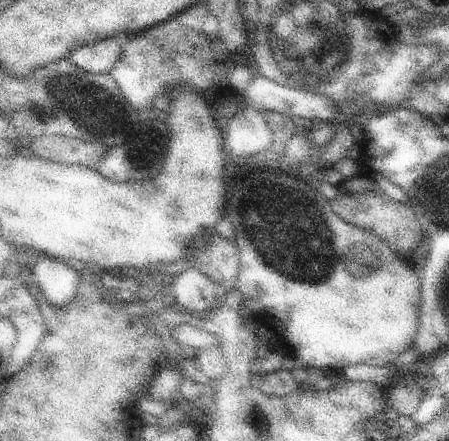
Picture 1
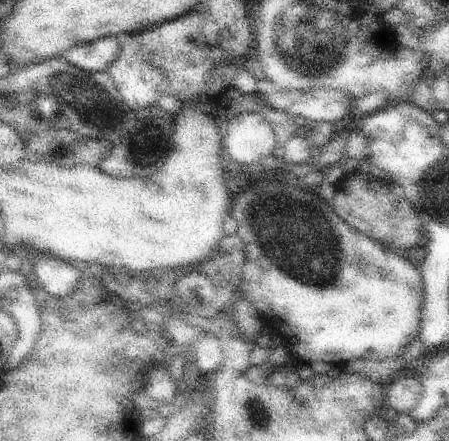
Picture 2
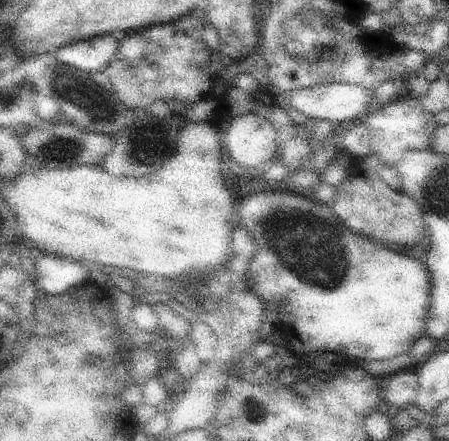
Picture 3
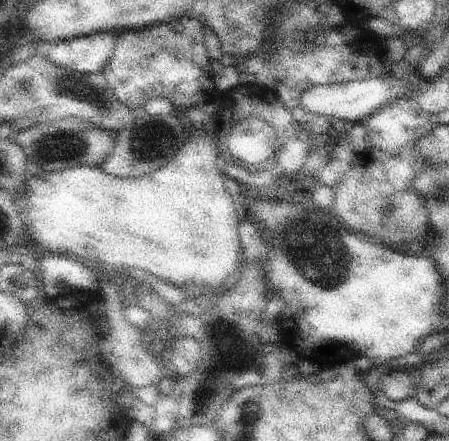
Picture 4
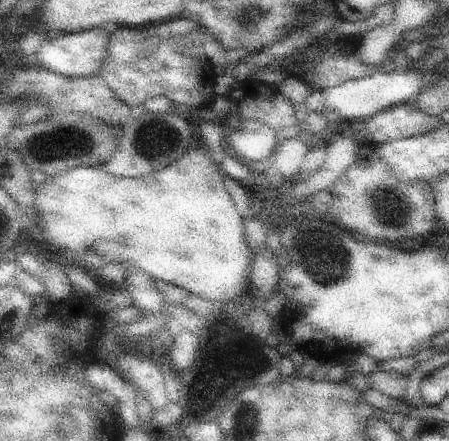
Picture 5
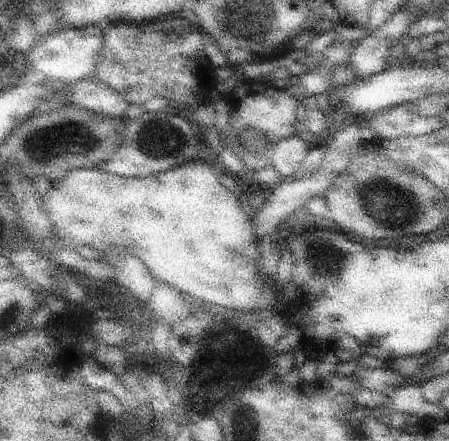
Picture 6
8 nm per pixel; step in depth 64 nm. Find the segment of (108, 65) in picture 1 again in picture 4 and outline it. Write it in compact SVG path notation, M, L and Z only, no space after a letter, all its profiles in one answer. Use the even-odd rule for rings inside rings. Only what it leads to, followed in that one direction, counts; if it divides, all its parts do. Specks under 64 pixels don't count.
M101 30L101 32L87 34L87 36L75 36L71 40L59 40L59 42L53 42L53 44L43 42L39 46L41 48L37 50L37 54L51 60L55 66L61 66L63 70L77 72L77 74L97 74L111 60L111 54L113 54L113 48L115 48L115 32Z

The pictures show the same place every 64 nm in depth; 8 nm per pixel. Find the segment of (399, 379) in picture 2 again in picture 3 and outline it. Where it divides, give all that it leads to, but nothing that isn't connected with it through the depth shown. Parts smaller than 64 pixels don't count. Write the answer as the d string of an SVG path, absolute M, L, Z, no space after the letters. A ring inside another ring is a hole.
M397 368L391 376L383 378L383 384L385 384L385 404L393 404L399 410L409 404L415 406L419 390L417 374L407 374L401 372L401 368Z

